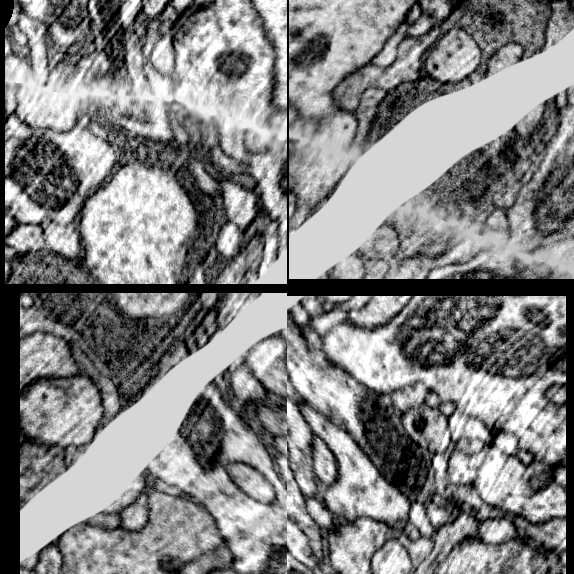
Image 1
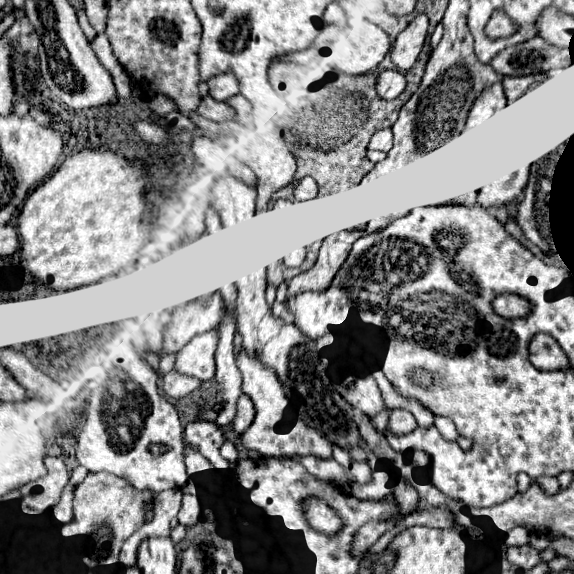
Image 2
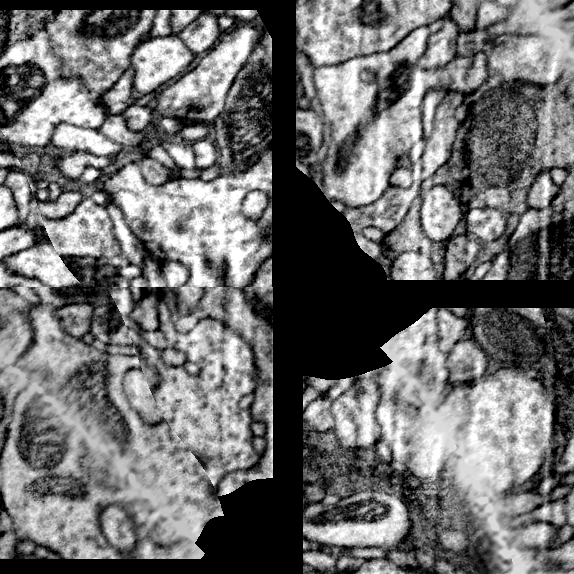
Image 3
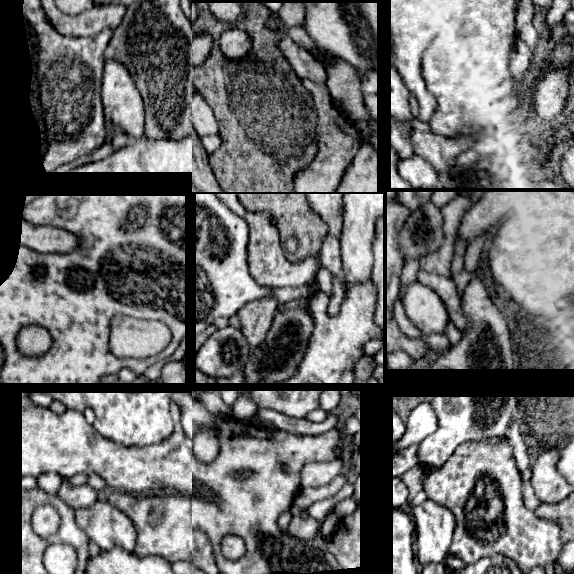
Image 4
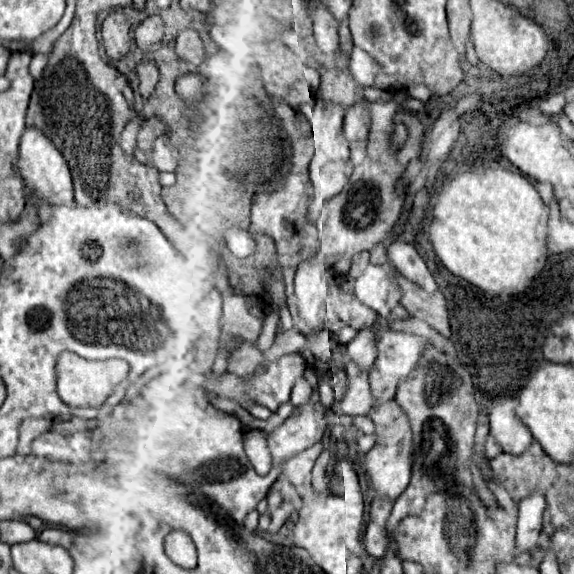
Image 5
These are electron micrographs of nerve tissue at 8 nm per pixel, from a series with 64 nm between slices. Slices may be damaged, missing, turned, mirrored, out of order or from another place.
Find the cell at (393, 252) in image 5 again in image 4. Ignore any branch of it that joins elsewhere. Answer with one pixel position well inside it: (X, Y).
(478, 404)

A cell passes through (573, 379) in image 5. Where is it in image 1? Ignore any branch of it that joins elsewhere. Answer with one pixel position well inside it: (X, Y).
(64, 413)

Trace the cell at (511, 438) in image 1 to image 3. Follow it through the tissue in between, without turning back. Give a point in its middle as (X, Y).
(174, 357)

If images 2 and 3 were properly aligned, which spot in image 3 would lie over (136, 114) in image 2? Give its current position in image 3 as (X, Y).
(443, 554)

